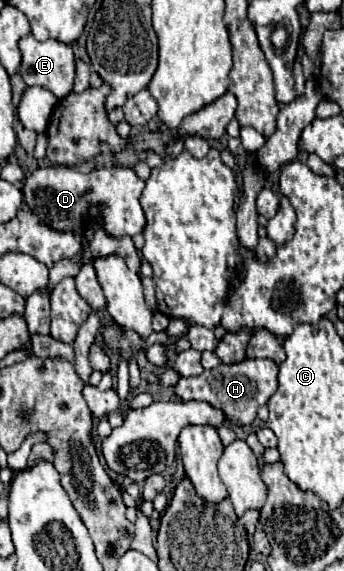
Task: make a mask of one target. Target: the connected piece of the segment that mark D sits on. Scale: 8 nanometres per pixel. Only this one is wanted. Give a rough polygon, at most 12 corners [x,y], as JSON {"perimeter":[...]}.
{"perimeter":[[122,166],[36,168],[24,204],[50,228],[144,230],[144,182]]}

